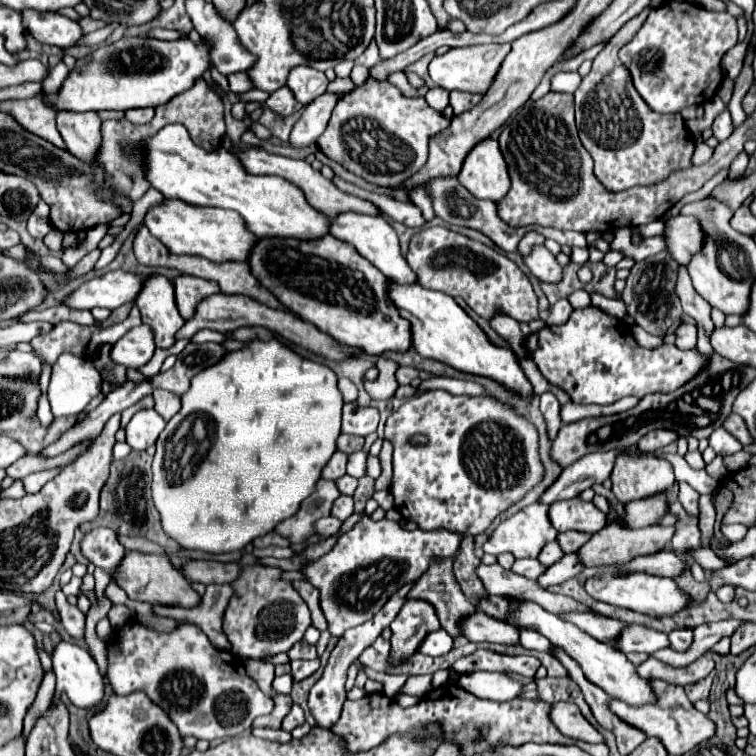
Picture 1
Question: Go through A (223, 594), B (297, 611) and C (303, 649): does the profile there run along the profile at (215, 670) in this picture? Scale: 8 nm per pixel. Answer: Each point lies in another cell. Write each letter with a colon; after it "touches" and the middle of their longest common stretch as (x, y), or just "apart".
A: touches (208, 638)
B: touches (237, 655)
C: apart

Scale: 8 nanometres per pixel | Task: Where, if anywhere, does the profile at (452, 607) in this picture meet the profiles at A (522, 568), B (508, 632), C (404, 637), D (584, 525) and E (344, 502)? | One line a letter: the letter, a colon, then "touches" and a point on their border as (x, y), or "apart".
A: apart
B: touches (461, 622)
C: touches (431, 605)
D: apart
E: apart

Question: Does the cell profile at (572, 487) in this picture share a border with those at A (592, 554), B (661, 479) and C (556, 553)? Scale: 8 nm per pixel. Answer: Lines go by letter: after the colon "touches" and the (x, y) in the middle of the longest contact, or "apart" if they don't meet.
A: apart
B: touches (613, 463)
C: apart

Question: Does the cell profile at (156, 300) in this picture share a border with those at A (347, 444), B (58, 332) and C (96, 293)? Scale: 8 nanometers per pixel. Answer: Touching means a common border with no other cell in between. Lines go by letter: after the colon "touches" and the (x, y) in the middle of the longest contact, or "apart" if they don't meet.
A: apart
B: touches (139, 311)
C: touches (140, 291)

